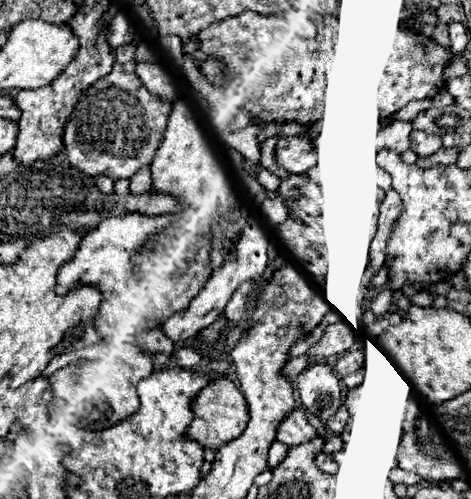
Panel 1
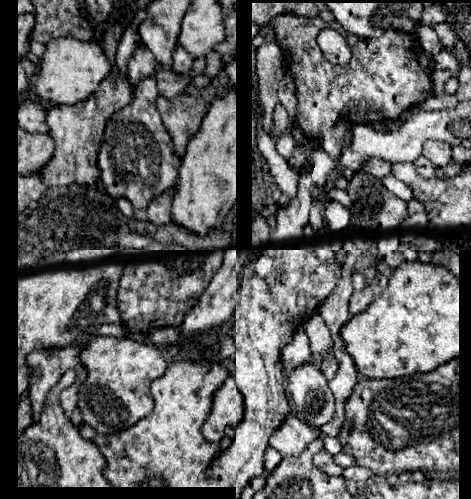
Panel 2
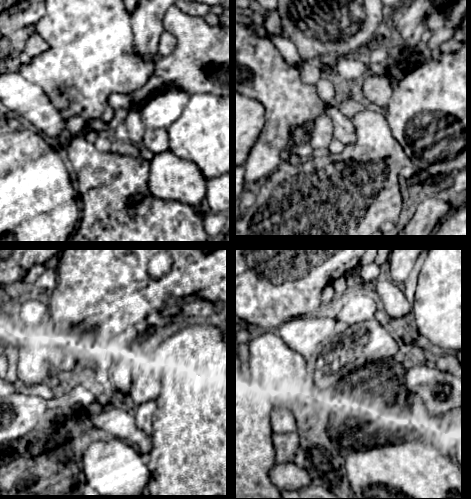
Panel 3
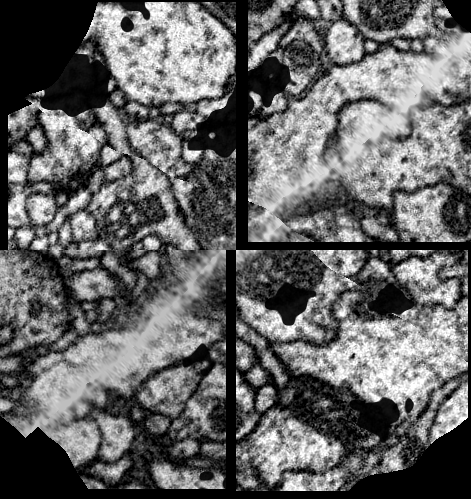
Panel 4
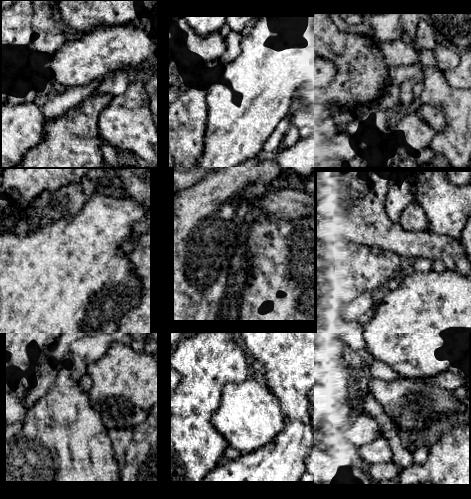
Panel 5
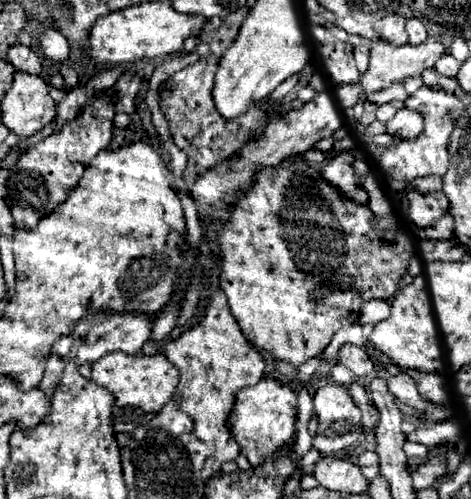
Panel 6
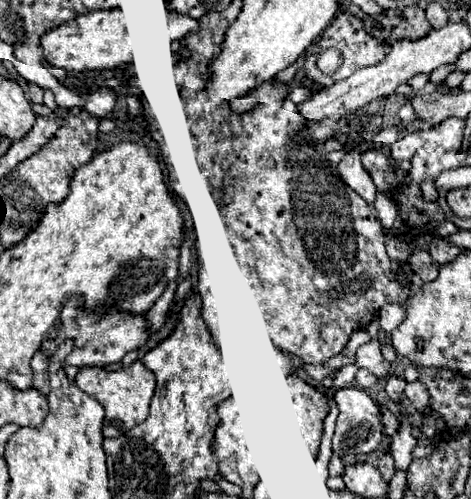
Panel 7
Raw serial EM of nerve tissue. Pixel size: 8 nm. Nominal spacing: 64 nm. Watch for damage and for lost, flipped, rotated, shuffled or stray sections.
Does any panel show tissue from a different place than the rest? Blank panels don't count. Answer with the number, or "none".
3

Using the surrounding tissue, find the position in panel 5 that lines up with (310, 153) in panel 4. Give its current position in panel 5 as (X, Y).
(267, 360)

